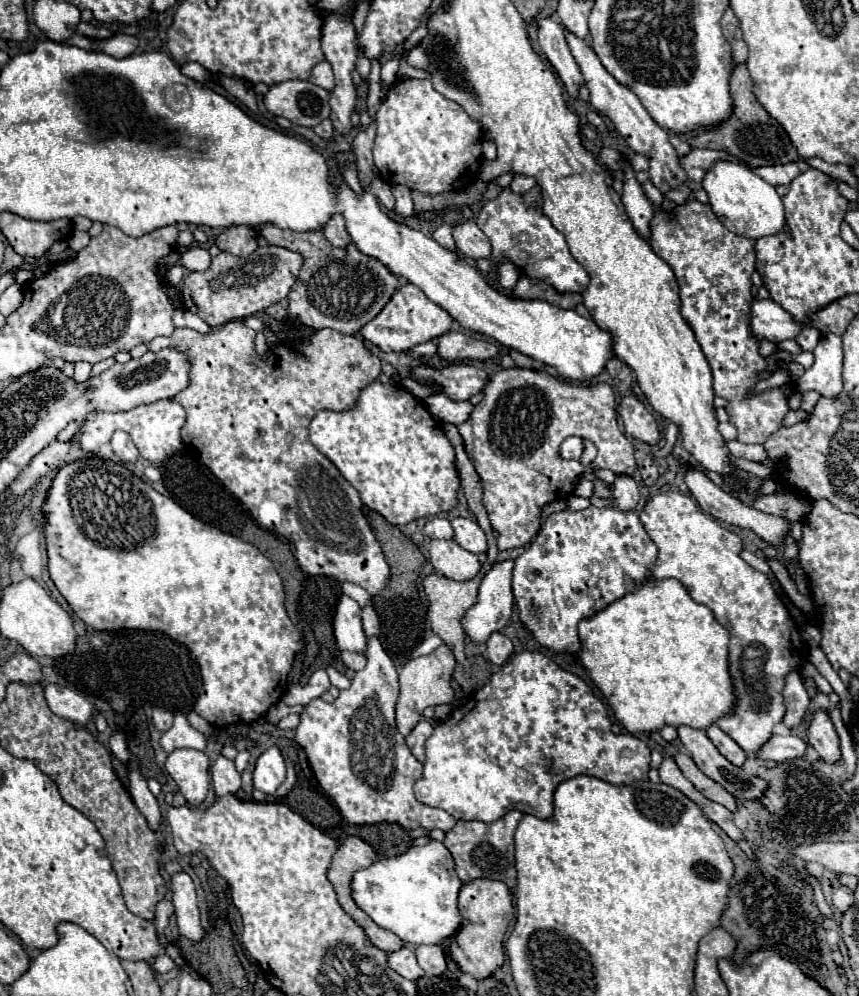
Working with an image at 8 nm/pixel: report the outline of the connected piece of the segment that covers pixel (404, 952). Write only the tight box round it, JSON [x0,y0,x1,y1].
[388,946,424,980]

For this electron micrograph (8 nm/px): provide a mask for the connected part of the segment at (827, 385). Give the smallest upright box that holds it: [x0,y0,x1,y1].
[798,334,842,398]

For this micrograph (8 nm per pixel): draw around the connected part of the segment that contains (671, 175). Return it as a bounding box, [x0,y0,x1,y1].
[566,32,686,190]

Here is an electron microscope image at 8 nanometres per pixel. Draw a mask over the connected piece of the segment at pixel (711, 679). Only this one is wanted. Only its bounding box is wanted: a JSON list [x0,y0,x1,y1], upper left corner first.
[576,578,734,734]

